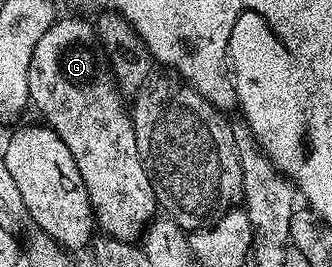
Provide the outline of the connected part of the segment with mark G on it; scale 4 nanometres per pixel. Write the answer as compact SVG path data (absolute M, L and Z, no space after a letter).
M58 17L51 24L51 28L47 28L47 32L43 32L43 36L39 40L39 44L35 44L35 56L31 56L31 68L29 69L29 100L30 103L42 114L44 121L50 130L54 130L63 140L63 144L67 144L67 148L71 152L71 156L75 160L75 164L79 168L79 176L83 176L83 184L87 188L87 196L89 202L93 206L93 217L95 226L102 235L118 238L124 242L133 242L142 237L143 231L148 227L151 219L158 213L157 197L151 188L151 180L147 176L147 172L141 163L141 153L135 144L135 128L133 127L133 119L130 111L121 101L123 95L116 82L113 81L113 73L109 70L109 59L101 44L97 40L97 32L92 21L84 22L81 18L61 18Z

